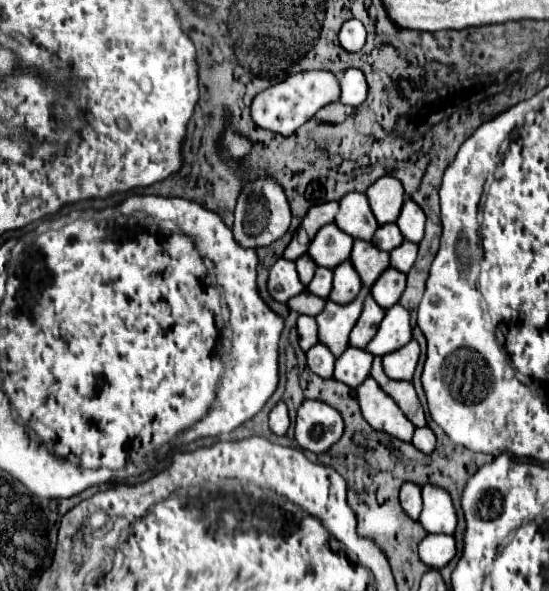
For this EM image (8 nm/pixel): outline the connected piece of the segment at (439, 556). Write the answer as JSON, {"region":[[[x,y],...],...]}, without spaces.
{"region":[[[426,535],[418,545],[418,555],[424,565],[442,569],[456,555],[456,541],[452,535]]]}

